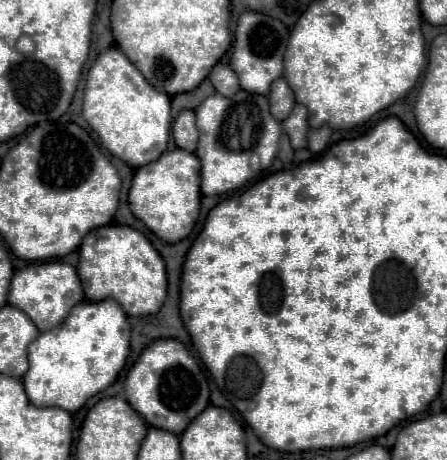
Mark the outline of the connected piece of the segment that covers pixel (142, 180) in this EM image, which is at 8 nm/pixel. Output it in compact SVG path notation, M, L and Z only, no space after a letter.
M173 149L163 153L157 161L143 165L135 171L129 191L129 209L165 243L177 243L185 239L199 217L199 201L201 201L199 169L201 165L195 153L189 153L185 149Z

